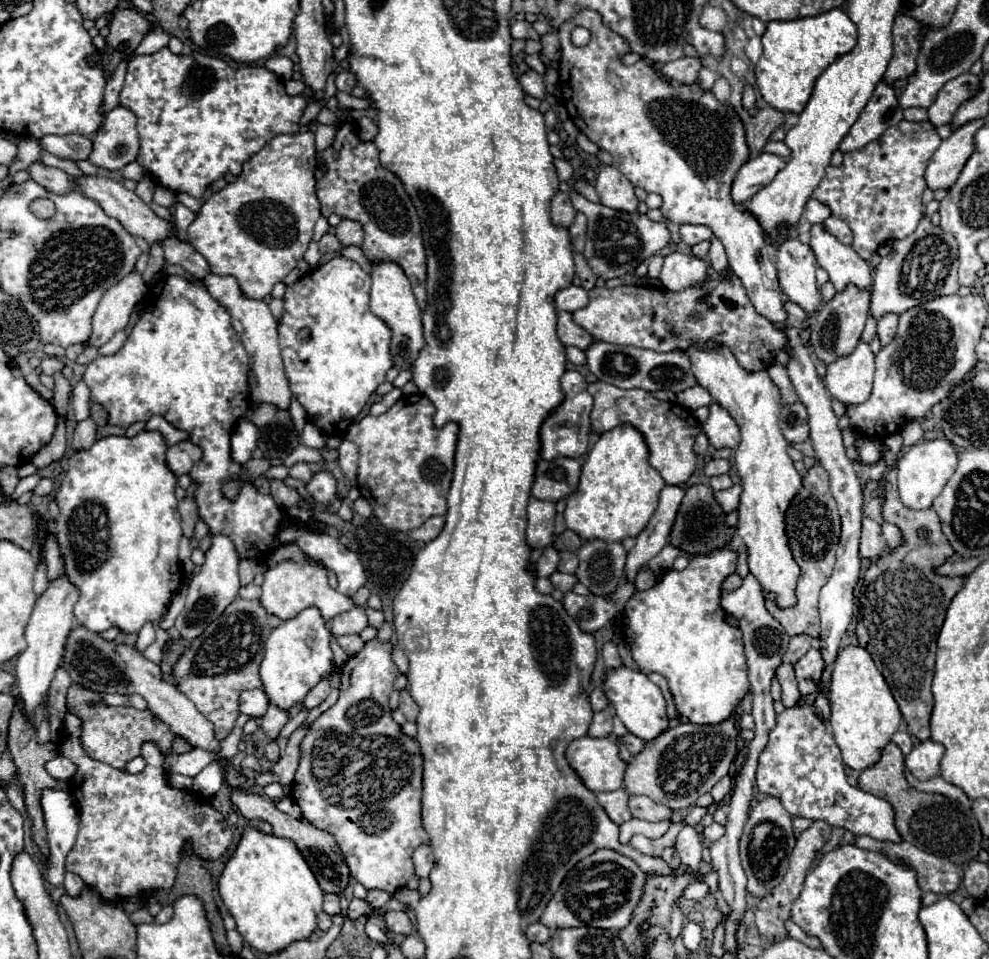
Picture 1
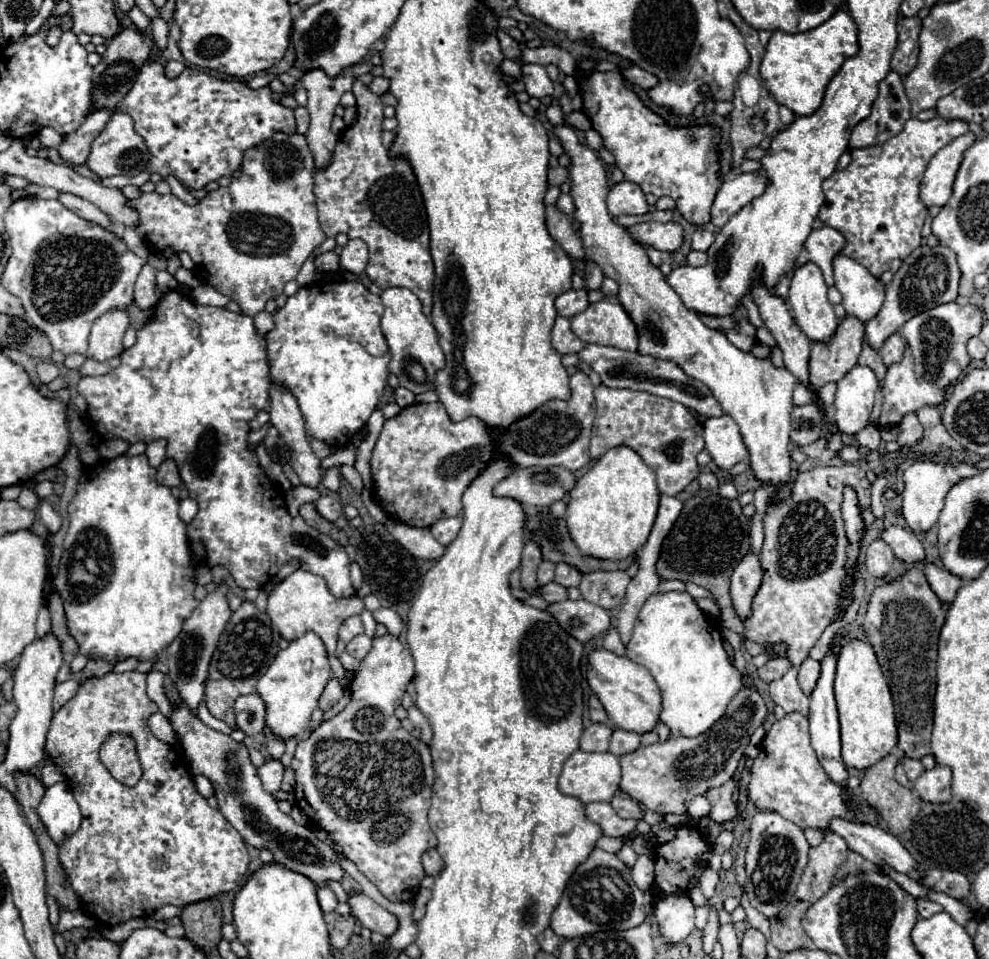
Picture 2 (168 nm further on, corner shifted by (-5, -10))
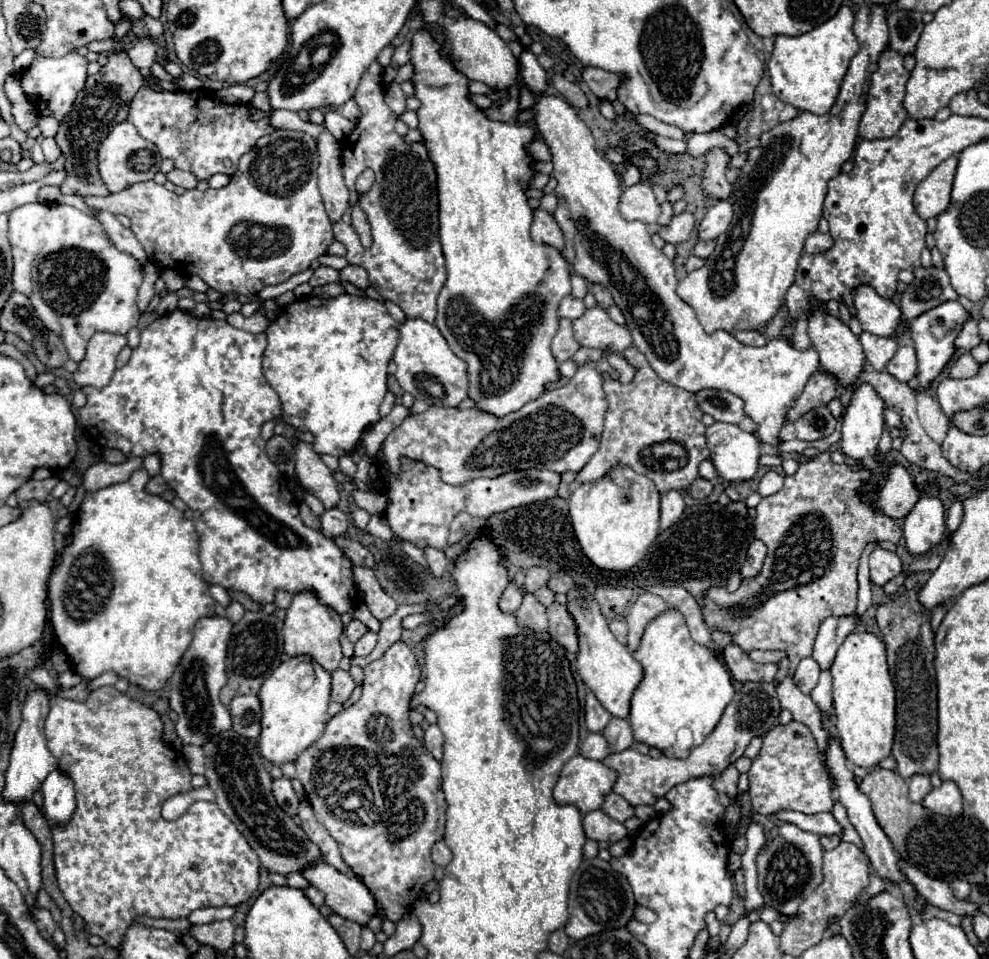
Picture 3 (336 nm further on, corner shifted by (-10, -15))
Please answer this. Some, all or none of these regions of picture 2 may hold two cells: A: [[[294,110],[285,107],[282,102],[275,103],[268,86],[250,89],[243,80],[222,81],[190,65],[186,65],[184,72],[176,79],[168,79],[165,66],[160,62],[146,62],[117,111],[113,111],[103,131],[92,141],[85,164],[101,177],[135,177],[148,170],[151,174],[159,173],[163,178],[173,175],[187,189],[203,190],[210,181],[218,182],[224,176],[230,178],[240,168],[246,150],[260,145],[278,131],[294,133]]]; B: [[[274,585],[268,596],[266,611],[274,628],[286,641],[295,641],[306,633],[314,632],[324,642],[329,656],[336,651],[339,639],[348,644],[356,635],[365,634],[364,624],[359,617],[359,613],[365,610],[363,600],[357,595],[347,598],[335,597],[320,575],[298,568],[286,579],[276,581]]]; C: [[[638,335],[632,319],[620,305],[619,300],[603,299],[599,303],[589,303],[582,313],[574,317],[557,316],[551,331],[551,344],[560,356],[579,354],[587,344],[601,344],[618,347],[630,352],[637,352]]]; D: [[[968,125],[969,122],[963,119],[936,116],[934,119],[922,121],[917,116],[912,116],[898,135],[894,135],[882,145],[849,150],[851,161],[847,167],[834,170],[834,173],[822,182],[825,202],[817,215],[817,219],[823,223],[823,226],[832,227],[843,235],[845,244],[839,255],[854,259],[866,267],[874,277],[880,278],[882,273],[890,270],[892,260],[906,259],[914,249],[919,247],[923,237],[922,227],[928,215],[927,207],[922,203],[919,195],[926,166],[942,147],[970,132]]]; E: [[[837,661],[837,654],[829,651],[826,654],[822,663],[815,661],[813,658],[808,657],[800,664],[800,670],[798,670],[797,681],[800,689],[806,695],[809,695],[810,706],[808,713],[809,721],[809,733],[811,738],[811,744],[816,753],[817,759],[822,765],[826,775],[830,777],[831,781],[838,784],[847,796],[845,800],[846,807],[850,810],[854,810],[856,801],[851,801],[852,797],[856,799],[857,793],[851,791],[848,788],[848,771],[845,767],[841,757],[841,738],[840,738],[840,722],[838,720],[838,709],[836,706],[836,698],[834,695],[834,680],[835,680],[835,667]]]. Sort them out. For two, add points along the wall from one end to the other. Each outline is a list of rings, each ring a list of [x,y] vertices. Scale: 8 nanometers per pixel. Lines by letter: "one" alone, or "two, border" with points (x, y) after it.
A: two, border (117, 110), (129, 116), (133, 121), (133, 129), (147, 146), (150, 154), (147, 169)
B: two, border (358, 614), (351, 614), (339, 626), (339, 638)
C: two, border (570, 318), (571, 329), (587, 343)
D: one
E: two, border (821, 663), (819, 676), (810, 695)

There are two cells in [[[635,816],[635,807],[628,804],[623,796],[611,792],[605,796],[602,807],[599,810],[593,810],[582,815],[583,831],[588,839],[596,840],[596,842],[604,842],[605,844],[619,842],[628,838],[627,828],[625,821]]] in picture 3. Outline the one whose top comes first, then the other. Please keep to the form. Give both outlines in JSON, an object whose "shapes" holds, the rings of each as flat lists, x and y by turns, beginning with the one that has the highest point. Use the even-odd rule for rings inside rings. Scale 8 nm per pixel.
{"shapes":[[[611,792,605,796,605,801,603,801,600,810,603,810,605,814,608,814,612,820,617,820,617,822,621,823,624,823,635,816,635,807,628,804,623,796,615,794,615,792]],[[593,810,582,815,583,831,588,839,605,844,619,842,628,838,625,823,612,820,603,810]]]}

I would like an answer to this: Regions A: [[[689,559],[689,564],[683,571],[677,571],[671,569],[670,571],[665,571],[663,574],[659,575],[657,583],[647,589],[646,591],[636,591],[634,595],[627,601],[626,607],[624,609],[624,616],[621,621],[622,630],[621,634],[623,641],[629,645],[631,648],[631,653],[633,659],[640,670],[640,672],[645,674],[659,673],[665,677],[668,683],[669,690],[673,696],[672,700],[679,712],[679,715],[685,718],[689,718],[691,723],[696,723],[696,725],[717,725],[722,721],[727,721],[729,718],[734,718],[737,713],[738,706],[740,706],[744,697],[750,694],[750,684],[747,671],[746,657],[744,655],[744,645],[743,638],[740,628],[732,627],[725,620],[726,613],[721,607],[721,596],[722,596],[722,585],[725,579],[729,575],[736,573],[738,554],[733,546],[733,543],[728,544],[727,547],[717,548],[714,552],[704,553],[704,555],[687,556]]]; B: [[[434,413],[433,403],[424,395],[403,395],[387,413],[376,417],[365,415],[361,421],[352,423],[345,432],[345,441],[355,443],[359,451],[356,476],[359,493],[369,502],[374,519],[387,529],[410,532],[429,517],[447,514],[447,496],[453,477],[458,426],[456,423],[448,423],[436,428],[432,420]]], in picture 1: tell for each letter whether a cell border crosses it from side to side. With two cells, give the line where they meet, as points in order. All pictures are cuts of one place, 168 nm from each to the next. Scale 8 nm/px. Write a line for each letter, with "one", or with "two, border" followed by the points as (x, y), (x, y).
A: one
B: one

